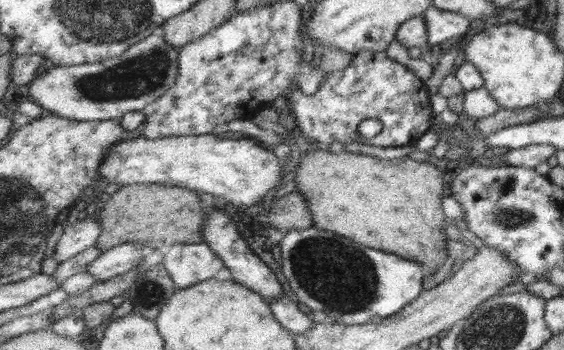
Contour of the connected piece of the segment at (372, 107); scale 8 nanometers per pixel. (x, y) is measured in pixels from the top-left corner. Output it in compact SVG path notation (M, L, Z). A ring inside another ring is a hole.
M364 50L353 56L349 65L343 70L336 70L325 74L320 89L314 95L306 95L300 87L294 87L290 94L289 110L297 123L296 127L303 136L308 137L309 142L318 145L330 145L334 141L350 143L356 141L369 146L378 147L401 147L418 141L426 131L433 127L432 95L425 81L416 73L412 73L408 67L390 59L386 52L376 53ZM365 119L379 119L383 123L380 135L372 139L362 137L358 133L360 123Z

